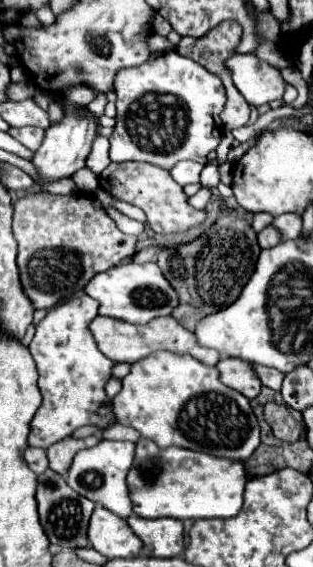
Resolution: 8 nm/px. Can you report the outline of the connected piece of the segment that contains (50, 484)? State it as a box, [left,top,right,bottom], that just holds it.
[38,469,94,549]

